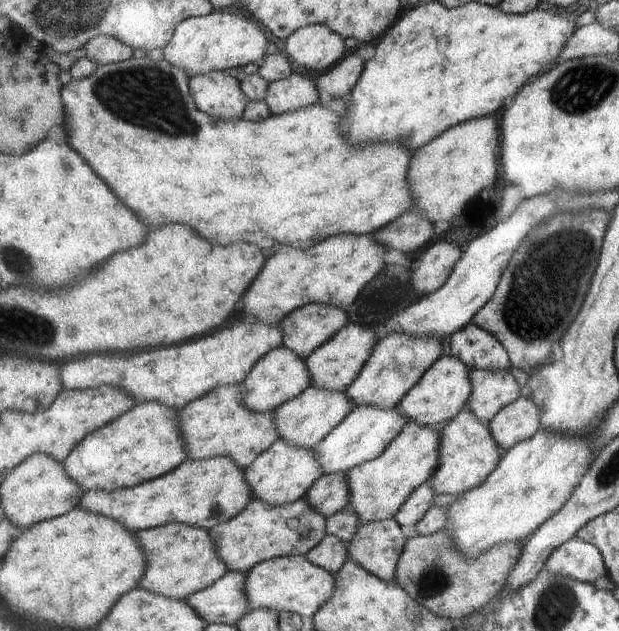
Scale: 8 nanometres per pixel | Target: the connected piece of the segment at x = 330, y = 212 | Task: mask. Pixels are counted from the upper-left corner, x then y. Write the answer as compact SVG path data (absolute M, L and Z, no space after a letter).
M131 58L120 63L100 65L97 72L84 80L72 80L62 90L62 100L65 103L65 125L67 143L82 155L83 159L94 168L94 172L110 184L112 191L128 206L150 230L165 225L188 224L194 230L198 230L206 240L212 244L234 244L234 242L252 242L262 248L272 248L274 244L290 244L294 248L307 250L321 241L326 241L341 233L356 235L376 234L390 222L394 222L402 214L414 209L414 196L412 186L408 182L410 164L415 153L410 148L398 144L398 142L372 142L366 146L354 146L348 142L345 129L342 126L344 116L348 116L349 102L344 99L331 99L326 106L314 104L310 108L302 108L296 112L272 115L262 122L252 122L250 119L222 120L206 114L200 110L193 101L190 88L191 76L186 70L172 66L166 59L156 61L153 58Z

